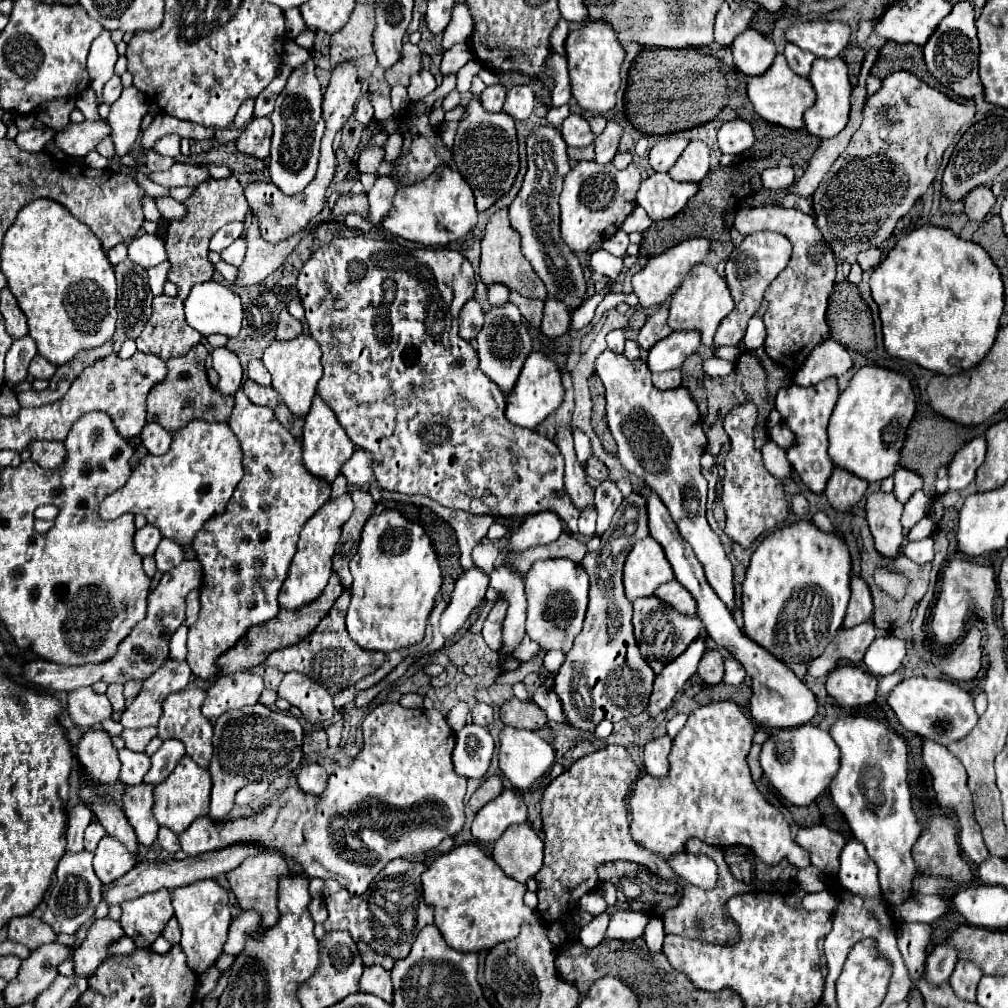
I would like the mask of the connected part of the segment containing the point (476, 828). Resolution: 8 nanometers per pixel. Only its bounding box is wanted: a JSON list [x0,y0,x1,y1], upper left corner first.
[472,789,528,841]

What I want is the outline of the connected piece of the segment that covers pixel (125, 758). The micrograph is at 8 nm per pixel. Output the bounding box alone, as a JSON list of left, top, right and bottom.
[120,749,150,785]

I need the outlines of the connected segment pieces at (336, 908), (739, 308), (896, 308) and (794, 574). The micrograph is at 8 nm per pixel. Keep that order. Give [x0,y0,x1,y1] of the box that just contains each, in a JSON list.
[[324,859,434,959],[714,231,792,347],[870,225,1004,375],[744,521,852,665]]

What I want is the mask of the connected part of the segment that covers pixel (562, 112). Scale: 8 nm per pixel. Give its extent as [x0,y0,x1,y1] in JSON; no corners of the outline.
[548,105,570,123]

